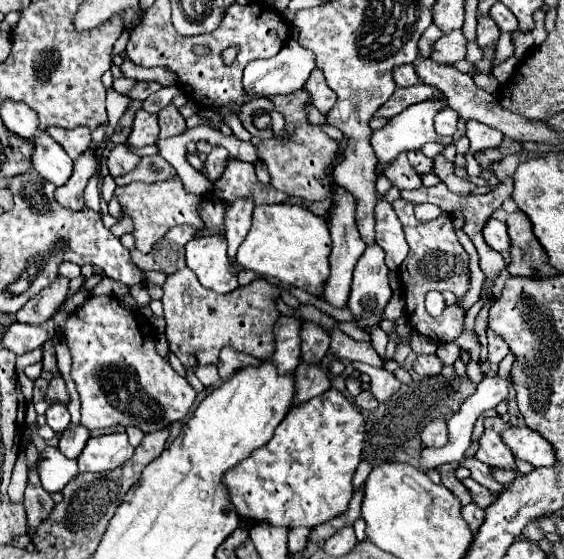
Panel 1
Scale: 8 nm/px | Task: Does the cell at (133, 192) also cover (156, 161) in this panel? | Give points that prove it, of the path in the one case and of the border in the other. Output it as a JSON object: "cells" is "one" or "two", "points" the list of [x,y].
{"cells":"two","points":[[117,186],[124,186],[133,182],[154,184],[173,179],[177,176]]}

